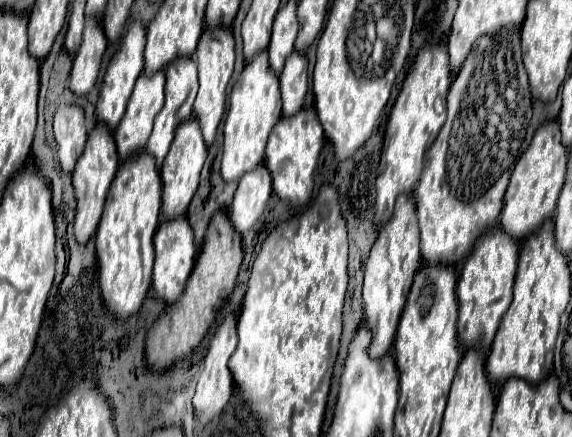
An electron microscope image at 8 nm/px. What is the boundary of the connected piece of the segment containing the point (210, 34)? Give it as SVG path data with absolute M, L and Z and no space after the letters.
M219 27L219 29L205 29L201 35L201 41L197 45L197 61L199 61L199 93L195 99L195 117L201 123L203 139L207 145L215 141L217 127L223 119L225 113L225 103L227 103L227 85L233 75L235 67L235 39L231 29Z

